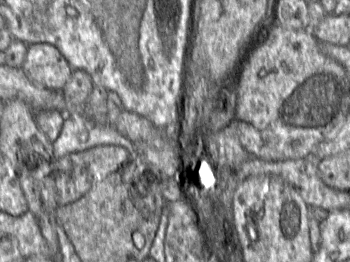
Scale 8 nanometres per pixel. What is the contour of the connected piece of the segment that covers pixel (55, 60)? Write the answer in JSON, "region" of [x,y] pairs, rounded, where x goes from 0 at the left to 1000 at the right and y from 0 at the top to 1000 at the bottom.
{"region":[[[137,164],[83,172],[60,263],[94,313],[166,347],[183,336],[211,275],[174,198]]]}

